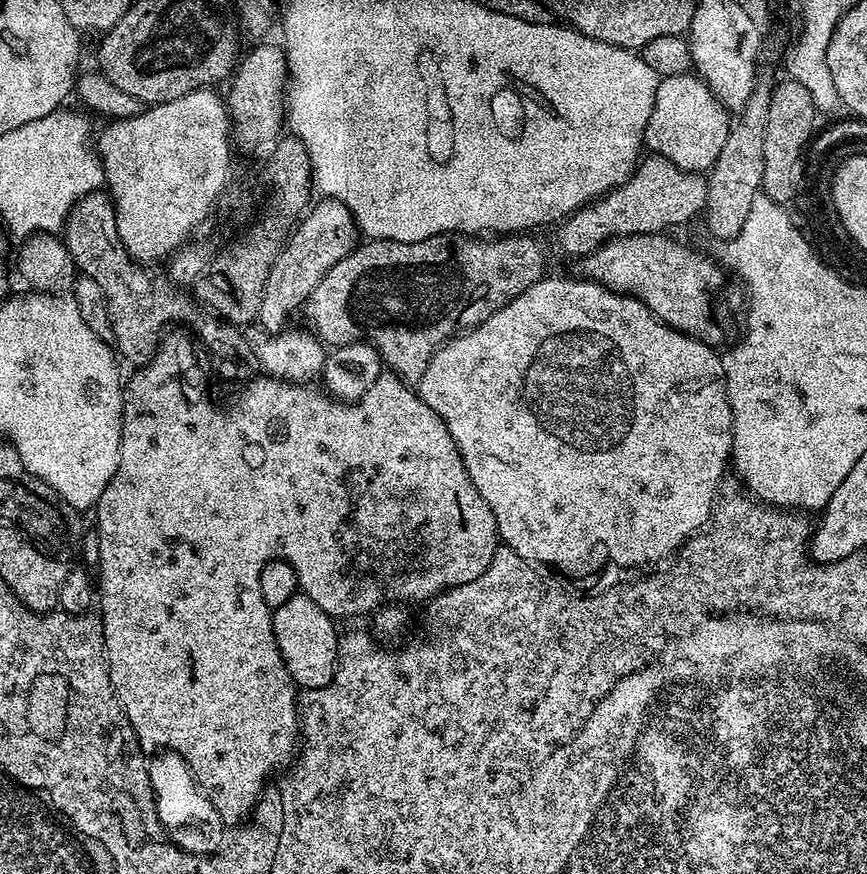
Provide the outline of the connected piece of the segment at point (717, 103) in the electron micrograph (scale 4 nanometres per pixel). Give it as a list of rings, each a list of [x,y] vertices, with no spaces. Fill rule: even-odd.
[[[695,74],[662,76],[654,94],[654,110],[646,122],[644,148],[674,162],[687,172],[707,173],[726,142],[730,113],[724,103]]]

